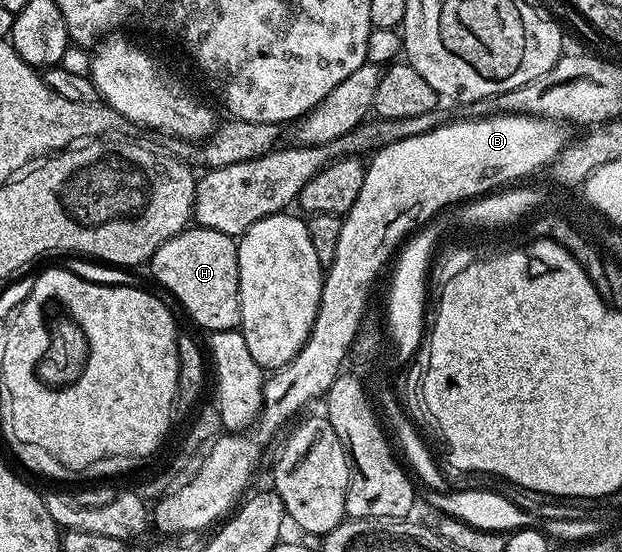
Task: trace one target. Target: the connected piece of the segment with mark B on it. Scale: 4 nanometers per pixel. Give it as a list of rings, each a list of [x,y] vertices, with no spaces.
[[[499,113],[485,117],[470,116],[466,120],[448,120],[438,125],[436,129],[430,129],[421,135],[413,135],[409,139],[394,141],[370,154],[371,162],[369,160],[366,162],[363,171],[361,192],[357,194],[353,207],[349,207],[349,211],[342,214],[343,222],[341,236],[337,239],[337,252],[333,255],[333,263],[326,266],[323,274],[321,303],[317,307],[317,319],[313,323],[309,339],[290,363],[274,370],[264,380],[263,409],[259,412],[259,420],[246,431],[224,432],[222,437],[215,440],[206,457],[200,461],[199,468],[194,470],[190,480],[183,483],[188,485],[183,485],[180,489],[172,488],[156,505],[153,505],[153,525],[154,528],[156,525],[163,535],[187,532],[202,534],[203,529],[210,530],[218,526],[244,500],[245,494],[252,488],[251,476],[254,475],[255,468],[263,457],[263,448],[274,439],[275,432],[286,421],[294,422],[300,416],[298,413],[310,401],[315,401],[318,397],[320,400],[327,394],[331,384],[339,378],[348,360],[350,345],[369,306],[367,296],[370,295],[379,272],[387,264],[387,268],[392,264],[393,258],[412,234],[440,216],[446,210],[443,209],[446,205],[458,206],[468,199],[478,198],[500,187],[510,186],[520,180],[518,177],[529,176],[530,173],[537,172],[542,165],[543,168],[550,166],[569,144],[569,136],[567,137],[566,131],[563,130],[566,128],[560,122],[550,121],[544,117]]]

